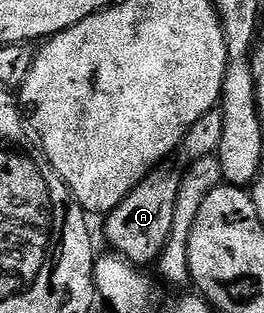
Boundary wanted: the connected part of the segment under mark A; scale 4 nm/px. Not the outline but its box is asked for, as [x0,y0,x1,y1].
[104,109,223,268]

